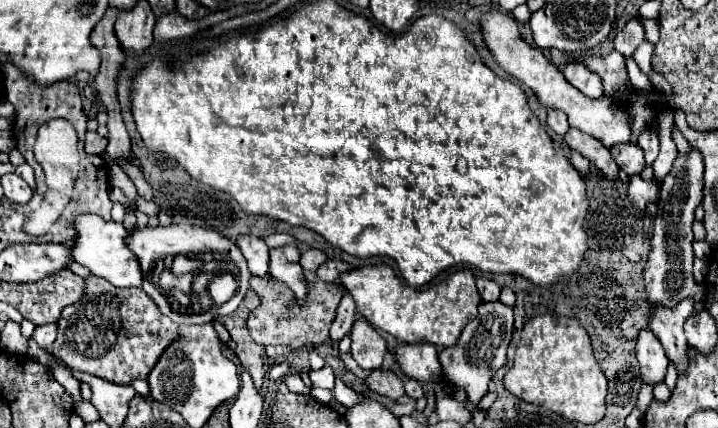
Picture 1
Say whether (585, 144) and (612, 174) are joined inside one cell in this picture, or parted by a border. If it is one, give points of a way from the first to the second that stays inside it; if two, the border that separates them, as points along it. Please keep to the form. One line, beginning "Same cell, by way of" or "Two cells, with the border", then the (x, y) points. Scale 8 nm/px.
Same cell, by way of (601, 157)

